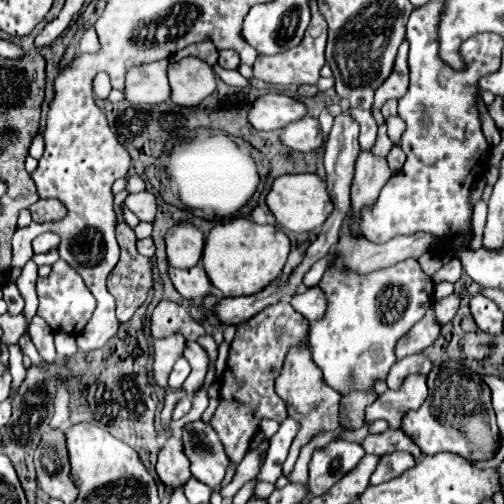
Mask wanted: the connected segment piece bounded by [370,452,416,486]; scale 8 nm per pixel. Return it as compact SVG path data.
M392 452L392 454L384 454L370 478L370 484L376 486L376 484L382 484L382 482L388 482L396 476L400 476L404 470L412 468L416 464L414 456L408 454L408 452Z

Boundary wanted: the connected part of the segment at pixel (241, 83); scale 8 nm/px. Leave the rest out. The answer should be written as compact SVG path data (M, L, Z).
M218 64L214 66L214 70L216 70L216 74L218 74L226 84L230 84L230 86L238 86L238 88L250 86L250 82L248 82L238 70L224 70L224 68L220 68Z

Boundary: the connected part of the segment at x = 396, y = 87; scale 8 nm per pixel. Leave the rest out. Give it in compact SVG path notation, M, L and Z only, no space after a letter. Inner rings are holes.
M404 40L404 44L398 48L398 56L396 56L396 64L394 64L392 74L390 74L388 80L376 90L374 108L380 110L388 100L400 100L400 96L404 96L404 92L408 90L406 52L408 52L408 42Z

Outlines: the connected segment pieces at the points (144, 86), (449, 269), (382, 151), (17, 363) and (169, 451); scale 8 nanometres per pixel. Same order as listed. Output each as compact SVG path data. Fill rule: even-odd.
M168 58L132 66L126 72L124 100L134 104L160 104L170 98L170 86L166 78Z
M454 256L446 266L442 266L434 276L432 280L434 282L440 282L440 280L448 280L448 282L456 282L460 278L460 272L462 272L462 264L460 264L460 258Z
M378 133L377 136L376 143L371 151L375 155L386 157L392 147L392 142L387 133Z
M10 346L10 374L12 374L12 388L18 388L20 382L26 378L26 368L22 364L22 354L18 350L18 346Z
M170 436L162 446L158 454L156 472L158 478L170 488L178 488L190 478L190 464L184 456L184 446L178 436Z

